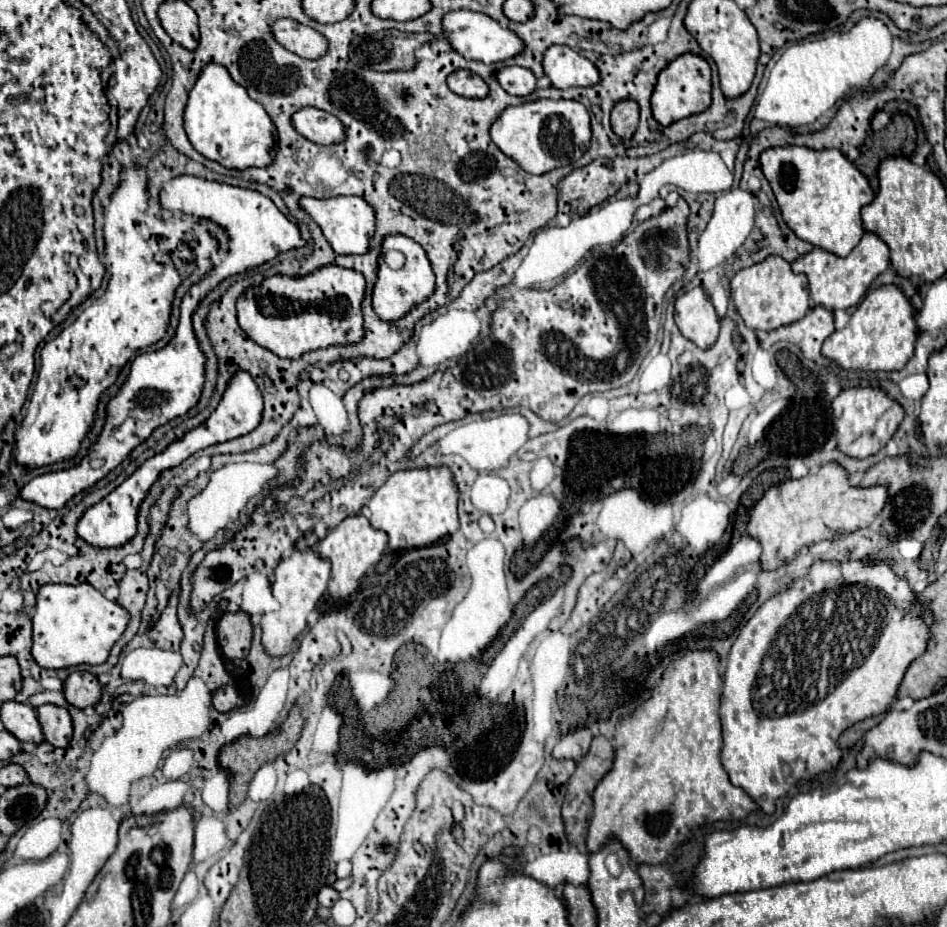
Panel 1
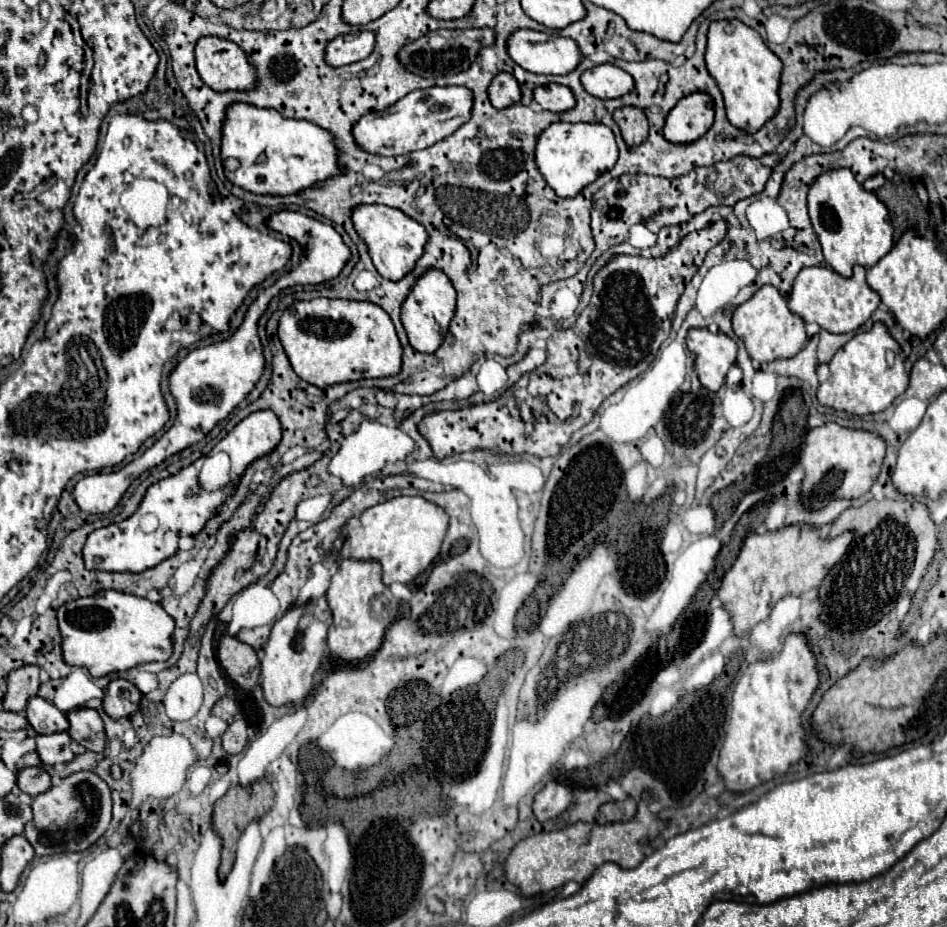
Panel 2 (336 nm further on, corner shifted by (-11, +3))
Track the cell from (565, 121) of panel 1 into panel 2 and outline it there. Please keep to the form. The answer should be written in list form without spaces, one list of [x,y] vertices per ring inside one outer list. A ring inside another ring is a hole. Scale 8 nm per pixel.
[[[550,124],[536,144],[536,166],[548,186],[560,198],[574,198],[584,186],[592,184],[602,172],[614,168],[618,160],[618,146],[614,134],[604,124]]]

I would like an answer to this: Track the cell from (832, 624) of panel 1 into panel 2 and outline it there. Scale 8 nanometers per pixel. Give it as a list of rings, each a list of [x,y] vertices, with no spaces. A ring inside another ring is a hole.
[[[790,634],[784,640],[784,648],[778,656],[766,662],[754,662],[742,672],[734,688],[730,726],[728,726],[724,748],[720,752],[720,762],[718,762],[718,774],[728,792],[744,794],[752,790],[754,786],[770,780],[774,774],[784,774],[792,764],[796,764],[800,758],[806,756],[806,744],[802,740],[800,718],[808,700],[818,688],[818,682],[820,678],[816,672],[816,660],[814,660],[814,654],[810,652],[808,638],[804,634]]]

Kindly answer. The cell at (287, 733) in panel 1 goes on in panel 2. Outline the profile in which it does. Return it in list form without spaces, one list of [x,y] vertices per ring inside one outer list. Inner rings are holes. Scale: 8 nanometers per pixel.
[[[262,780],[260,784],[254,784],[250,788],[250,794],[248,794],[248,788],[232,788],[228,790],[228,794],[224,798],[220,798],[216,804],[214,804],[214,814],[212,814],[212,824],[214,824],[214,830],[216,834],[222,838],[222,860],[220,860],[220,880],[224,880],[230,870],[232,870],[232,862],[234,862],[234,852],[236,852],[236,842],[240,838],[240,834],[244,832],[244,828],[254,822],[254,820],[260,820],[270,808],[272,808],[272,802],[274,802],[274,790],[270,786],[268,780]]]

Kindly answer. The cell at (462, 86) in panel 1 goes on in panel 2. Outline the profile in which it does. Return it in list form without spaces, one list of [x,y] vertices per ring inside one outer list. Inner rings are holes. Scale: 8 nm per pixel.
[[[508,72],[496,74],[488,92],[490,92],[490,102],[494,108],[508,108],[512,104],[518,104],[522,98],[522,92],[520,92],[516,78]]]

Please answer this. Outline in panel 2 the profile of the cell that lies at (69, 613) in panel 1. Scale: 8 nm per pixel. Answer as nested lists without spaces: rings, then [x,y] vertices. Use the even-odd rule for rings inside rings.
[[[104,590],[88,598],[78,598],[58,610],[64,660],[84,666],[94,678],[110,672],[124,672],[144,662],[168,660],[172,656],[174,618],[156,602],[126,592]]]

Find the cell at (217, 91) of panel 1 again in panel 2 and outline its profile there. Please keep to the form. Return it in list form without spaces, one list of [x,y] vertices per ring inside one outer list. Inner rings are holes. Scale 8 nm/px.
[[[232,104],[222,128],[222,160],[236,158],[240,168],[226,172],[226,178],[248,192],[290,196],[344,172],[338,162],[336,142],[330,130],[306,120],[288,120],[276,110],[248,104]]]

